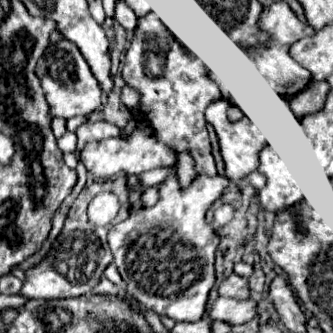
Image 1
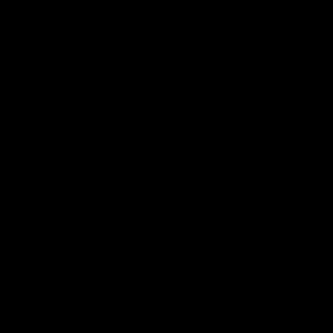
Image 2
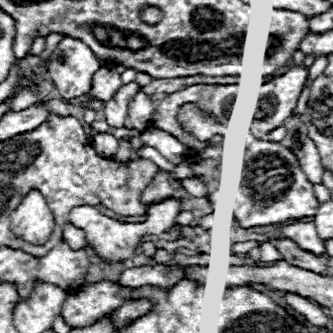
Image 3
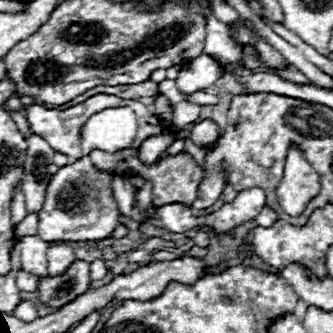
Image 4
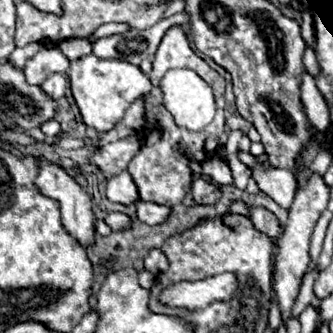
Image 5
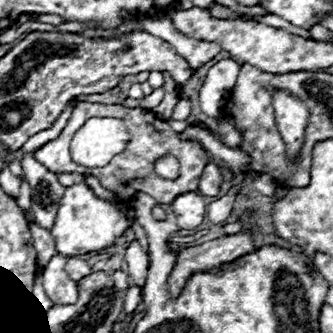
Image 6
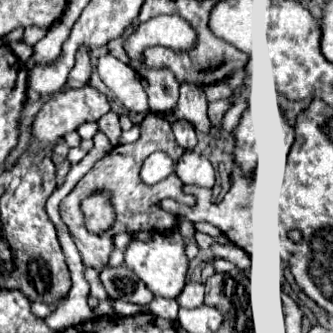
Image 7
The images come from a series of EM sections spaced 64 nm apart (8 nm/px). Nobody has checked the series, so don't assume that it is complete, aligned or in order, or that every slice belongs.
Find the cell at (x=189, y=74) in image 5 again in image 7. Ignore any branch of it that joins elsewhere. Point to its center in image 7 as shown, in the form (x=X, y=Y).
(x=100, y=215)

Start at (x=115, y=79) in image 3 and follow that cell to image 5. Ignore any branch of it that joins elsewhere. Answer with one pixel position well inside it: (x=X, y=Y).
(x=280, y=185)

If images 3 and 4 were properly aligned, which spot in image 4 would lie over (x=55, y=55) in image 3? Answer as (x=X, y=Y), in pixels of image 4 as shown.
(x=242, y=33)

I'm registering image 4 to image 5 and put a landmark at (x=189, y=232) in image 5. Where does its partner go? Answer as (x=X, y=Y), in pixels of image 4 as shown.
(x=236, y=163)

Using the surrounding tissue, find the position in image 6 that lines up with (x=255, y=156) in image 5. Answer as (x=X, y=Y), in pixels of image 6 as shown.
(x=162, y=78)

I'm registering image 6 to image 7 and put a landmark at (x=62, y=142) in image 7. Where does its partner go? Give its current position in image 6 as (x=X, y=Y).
(x=135, y=71)

